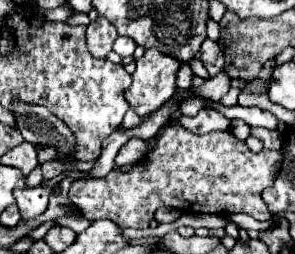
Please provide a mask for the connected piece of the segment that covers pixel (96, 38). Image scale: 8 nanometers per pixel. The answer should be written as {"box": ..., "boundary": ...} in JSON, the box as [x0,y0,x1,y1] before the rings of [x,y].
{"box":[87,17,117,59],"boundary":[[[97,17],[87,27],[87,47],[95,59],[105,59],[117,39],[117,29],[105,19]]]}

